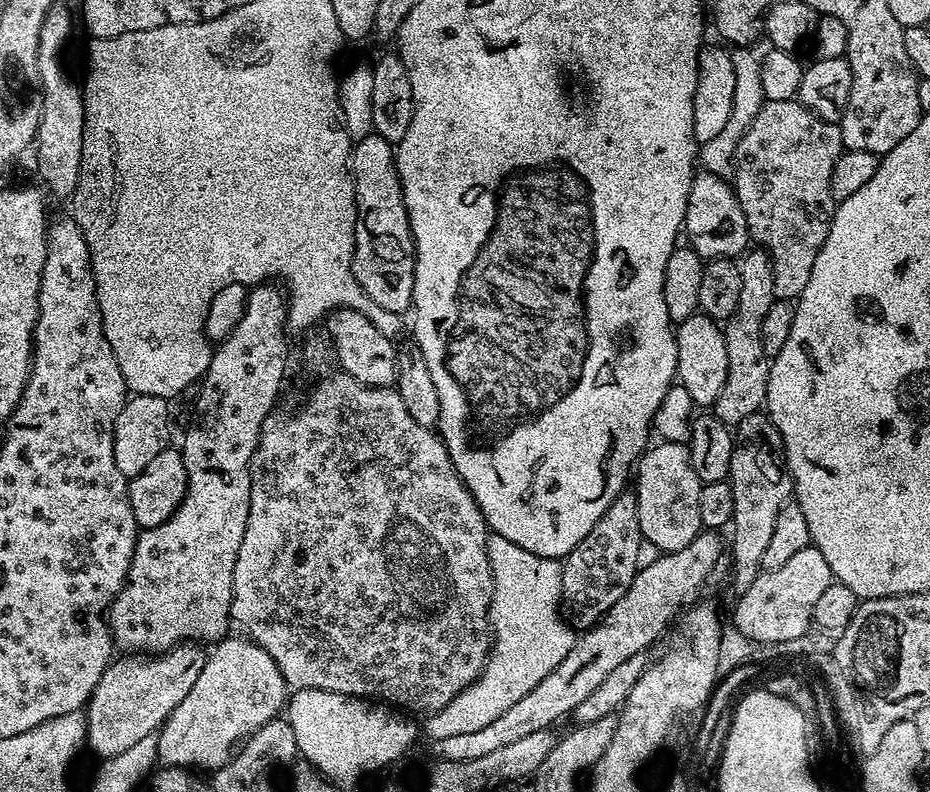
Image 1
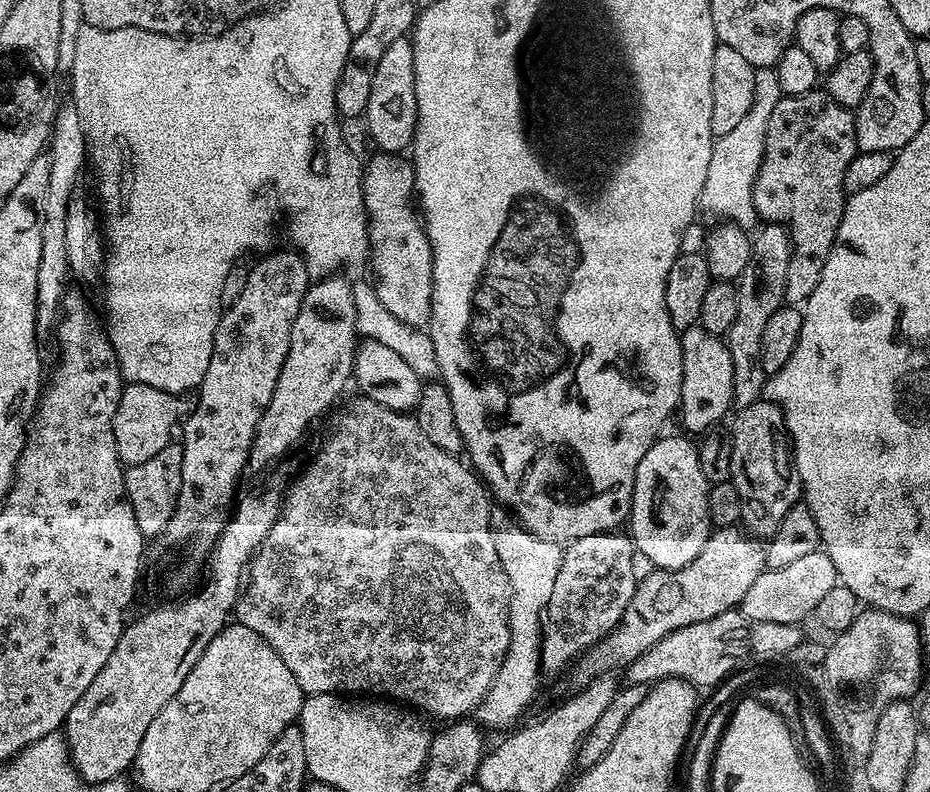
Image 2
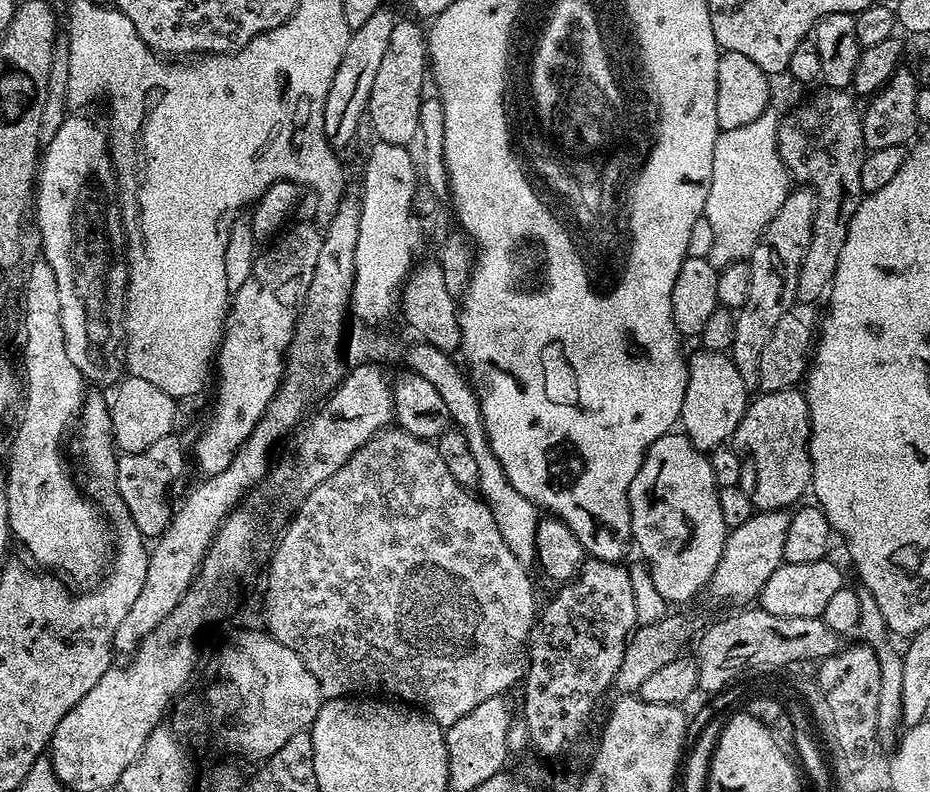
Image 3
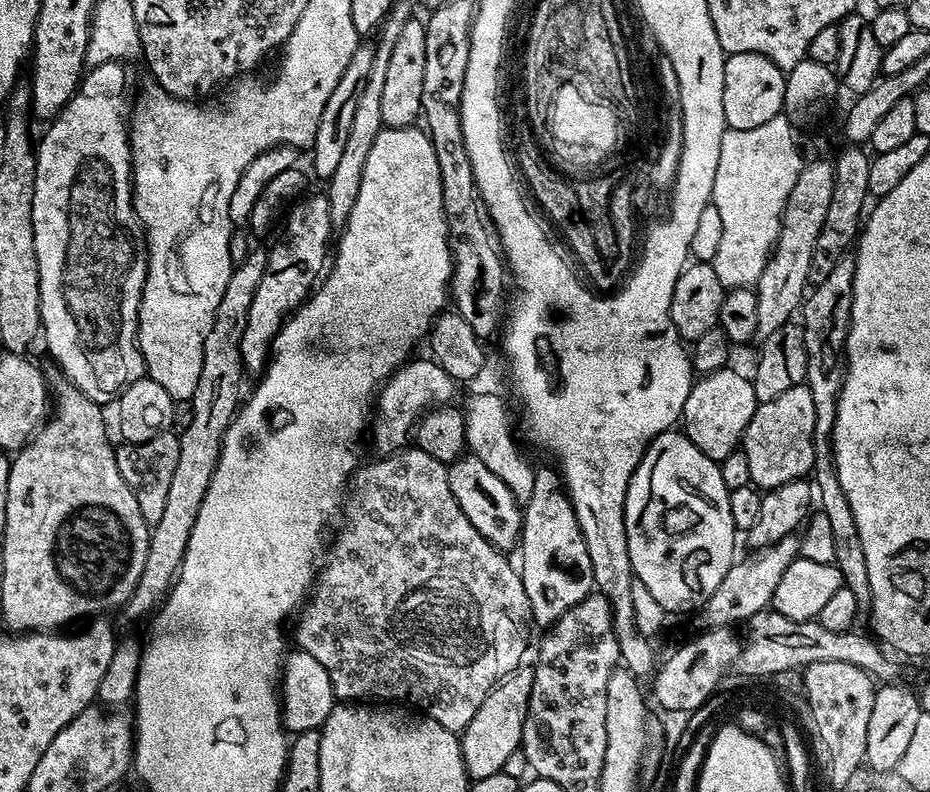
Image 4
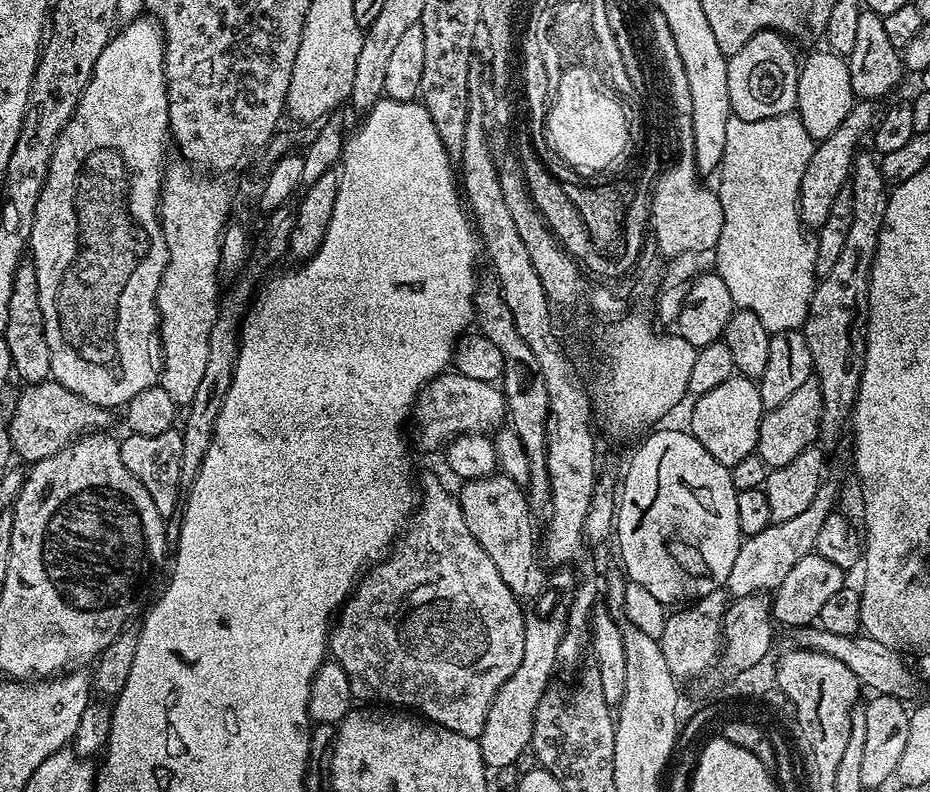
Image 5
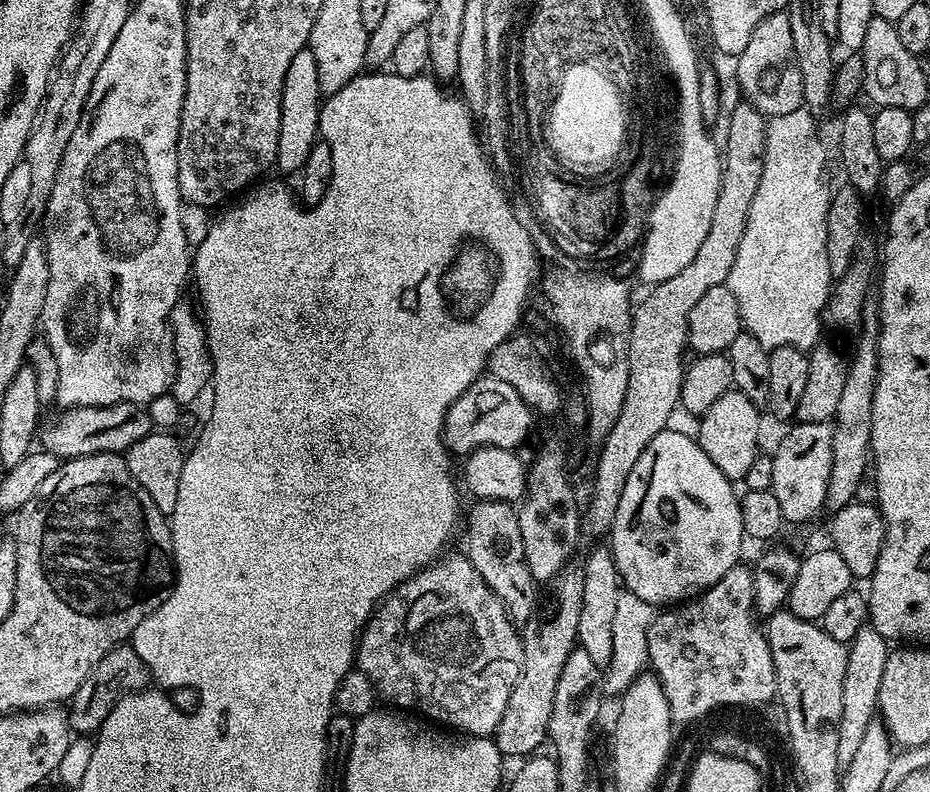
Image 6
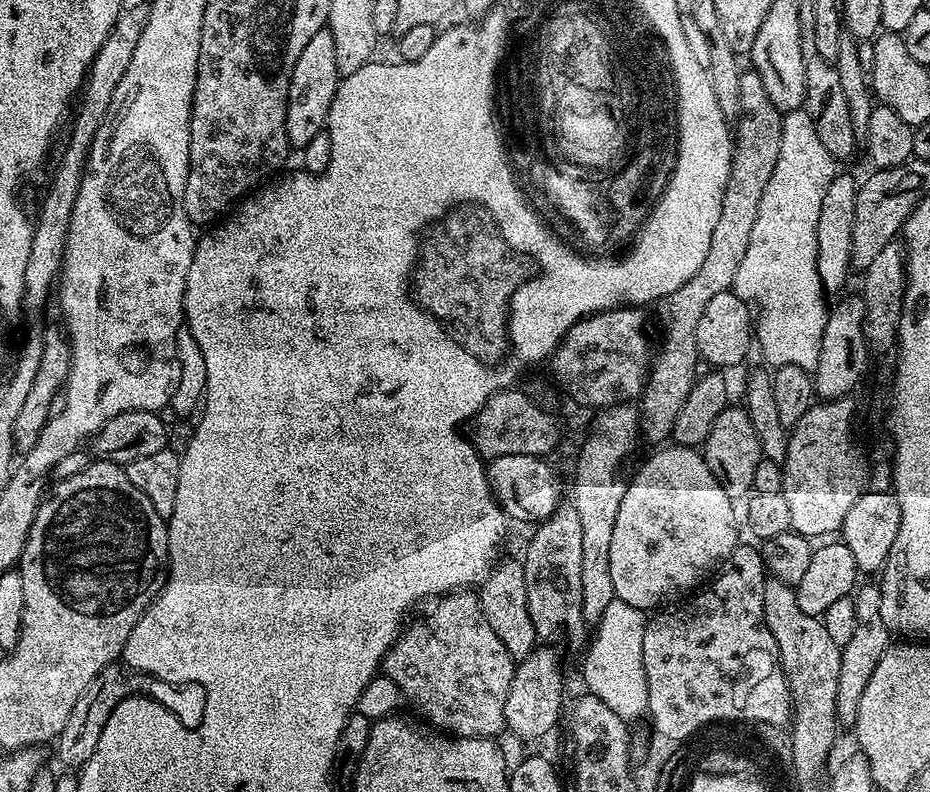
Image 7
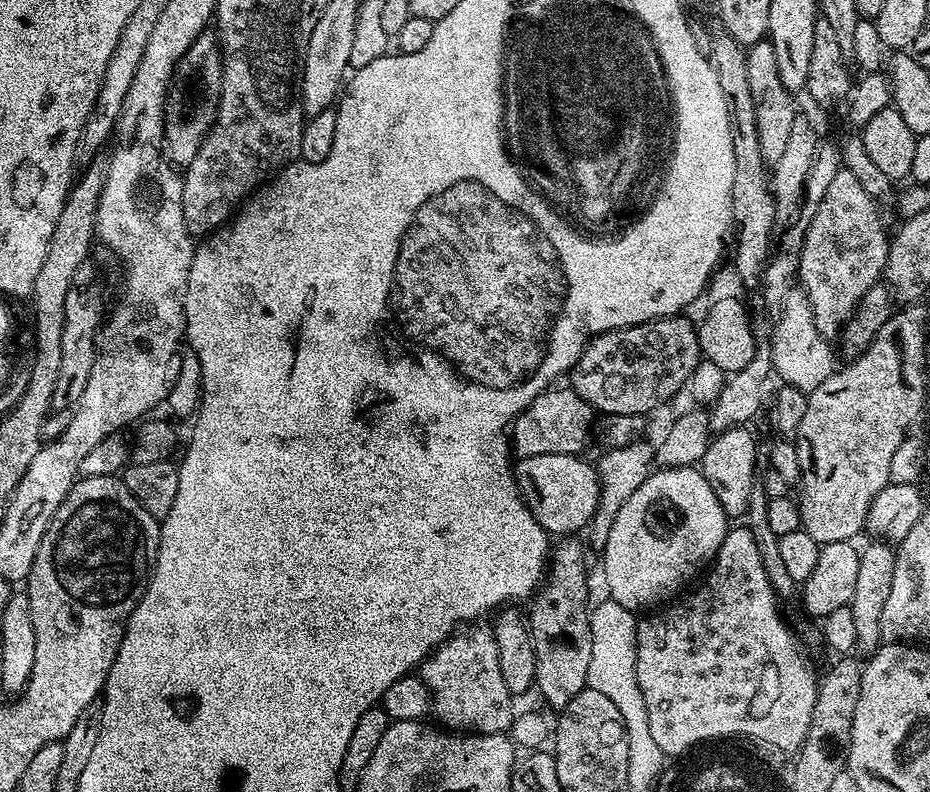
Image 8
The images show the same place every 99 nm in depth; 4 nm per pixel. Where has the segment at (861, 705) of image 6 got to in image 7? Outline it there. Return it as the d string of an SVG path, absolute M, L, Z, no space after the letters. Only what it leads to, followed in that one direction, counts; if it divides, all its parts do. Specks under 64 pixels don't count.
M861 583L854 592L854 610L858 617L854 634L850 642L846 642L846 646L840 649L842 670L838 670L836 719L841 725L848 724L848 726L855 725L862 694L865 693L866 686L869 685L870 678L878 667L878 662L882 662L882 654L886 654L886 650L890 647L890 633L886 622L882 622L882 594L879 583L863 584Z

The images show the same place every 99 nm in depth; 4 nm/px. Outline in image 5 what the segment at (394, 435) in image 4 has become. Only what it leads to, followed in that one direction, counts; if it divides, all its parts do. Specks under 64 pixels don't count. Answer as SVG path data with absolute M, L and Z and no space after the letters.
M445 370L428 381L416 395L412 406L410 432L416 435L416 444L424 452L443 449L448 441L462 434L483 432L492 434L505 423L504 393L495 383L478 382L466 374Z

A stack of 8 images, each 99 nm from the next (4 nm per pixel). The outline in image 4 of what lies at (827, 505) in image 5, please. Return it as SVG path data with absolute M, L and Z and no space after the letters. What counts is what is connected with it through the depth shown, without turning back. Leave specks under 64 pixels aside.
M793 534L774 542L770 546L753 551L753 556L737 559L731 565L718 585L718 590L710 594L710 598L700 609L700 615L704 622L703 627L709 628L732 628L736 623L747 622L751 616L765 611L771 605L774 598L774 589L782 574L786 574L786 566L794 562L800 556L800 538Z

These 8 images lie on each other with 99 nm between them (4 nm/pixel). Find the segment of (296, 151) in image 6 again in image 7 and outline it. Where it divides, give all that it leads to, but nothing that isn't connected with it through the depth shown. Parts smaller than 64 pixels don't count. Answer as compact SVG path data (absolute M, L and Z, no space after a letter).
M326 30L314 34L314 38L306 42L298 62L294 62L294 74L290 74L290 94L286 98L286 138L289 149L302 150L310 146L310 141L327 129L330 106L341 79L336 68L334 38Z

